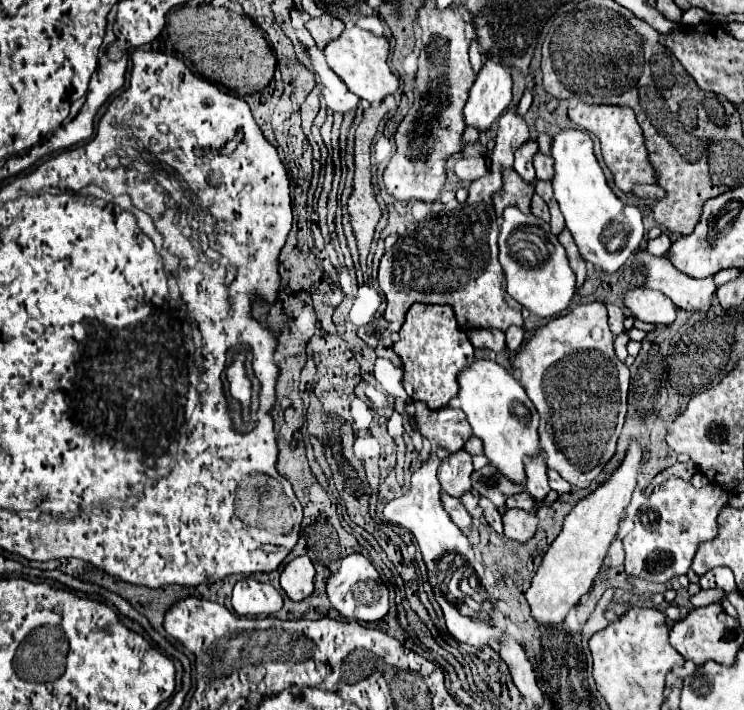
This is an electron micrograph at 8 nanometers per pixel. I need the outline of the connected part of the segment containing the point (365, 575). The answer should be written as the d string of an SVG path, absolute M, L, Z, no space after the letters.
M352 553L342 559L338 571L334 571L326 581L326 595L330 605L340 613L342 619L356 621L380 621L390 605L388 605L388 589L380 579L380 573L368 561L368 557L360 553Z

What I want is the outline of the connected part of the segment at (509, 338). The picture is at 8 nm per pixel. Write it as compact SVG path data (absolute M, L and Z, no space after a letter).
M516 325L508 327L508 331L506 331L506 347L512 349L512 351L518 349L518 345L522 343L522 335L524 335L524 331L520 327L516 327Z

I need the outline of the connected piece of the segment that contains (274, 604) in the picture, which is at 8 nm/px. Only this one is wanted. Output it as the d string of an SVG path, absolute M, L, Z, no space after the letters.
M246 577L234 585L232 607L238 615L274 615L282 609L282 595L272 585Z

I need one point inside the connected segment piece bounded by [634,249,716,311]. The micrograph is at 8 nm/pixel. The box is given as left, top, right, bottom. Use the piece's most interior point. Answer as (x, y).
(686, 292)

